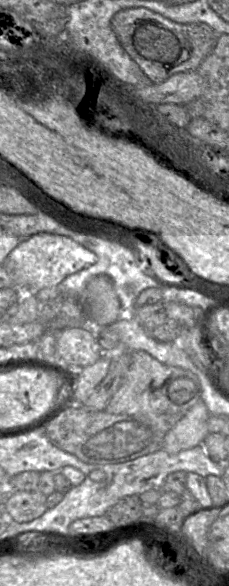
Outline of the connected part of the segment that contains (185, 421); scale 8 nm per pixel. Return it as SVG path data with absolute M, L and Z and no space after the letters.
M199 400L186 414L165 434L163 450L176 454L183 450L201 445L208 433L210 413L205 403Z

